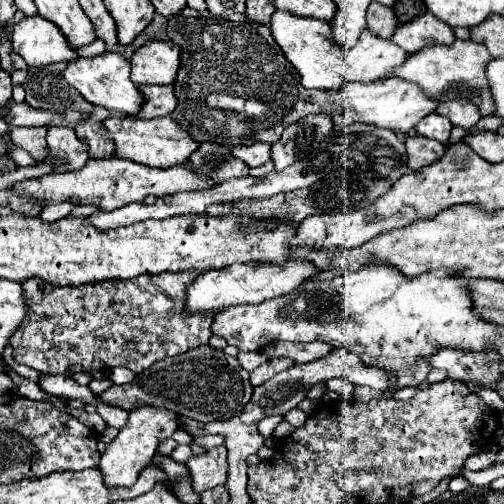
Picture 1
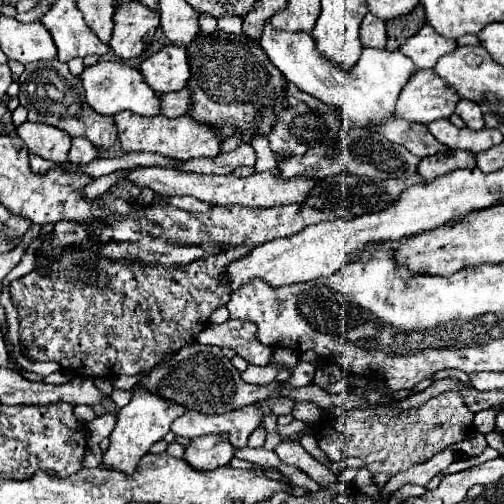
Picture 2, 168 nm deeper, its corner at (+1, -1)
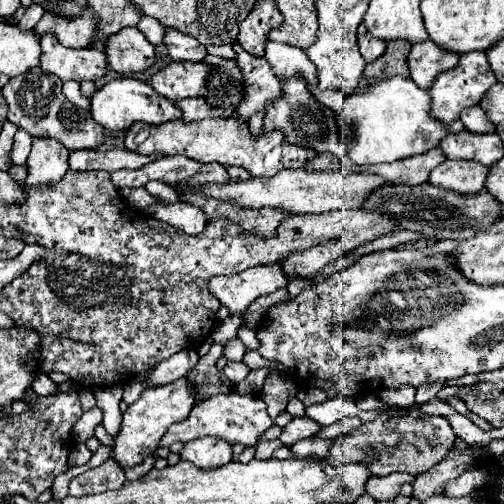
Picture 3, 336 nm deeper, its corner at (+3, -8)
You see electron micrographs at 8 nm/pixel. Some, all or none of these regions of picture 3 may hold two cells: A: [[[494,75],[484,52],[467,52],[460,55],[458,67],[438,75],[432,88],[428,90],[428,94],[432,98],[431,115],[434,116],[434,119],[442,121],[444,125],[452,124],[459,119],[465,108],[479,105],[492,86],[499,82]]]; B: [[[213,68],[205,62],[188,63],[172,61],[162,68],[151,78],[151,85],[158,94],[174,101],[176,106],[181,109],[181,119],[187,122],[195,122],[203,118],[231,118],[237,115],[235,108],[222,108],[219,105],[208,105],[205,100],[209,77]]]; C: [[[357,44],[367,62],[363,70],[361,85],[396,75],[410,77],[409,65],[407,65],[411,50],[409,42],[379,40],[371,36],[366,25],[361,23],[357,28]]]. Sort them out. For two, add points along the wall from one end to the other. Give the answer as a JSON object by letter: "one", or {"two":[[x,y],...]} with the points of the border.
{"A":"one","B":{"two":[[204,97],[189,96],[175,102]]},"C":{"two":[[387,41],[383,53],[378,58],[367,63]]}}

